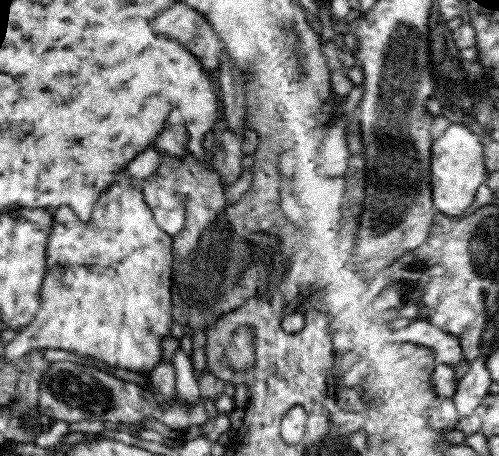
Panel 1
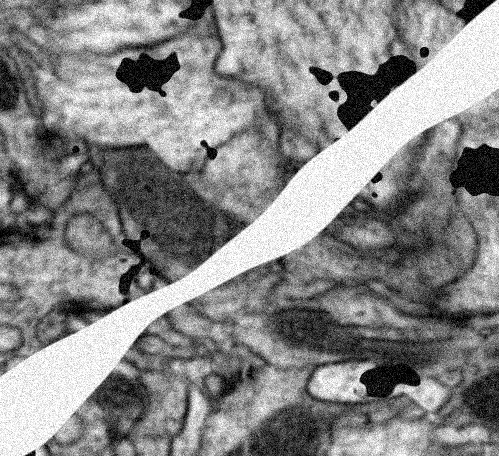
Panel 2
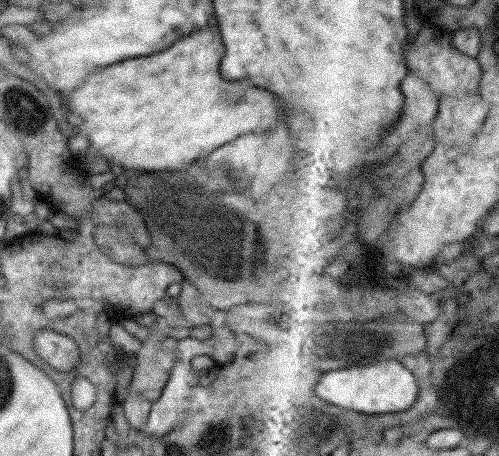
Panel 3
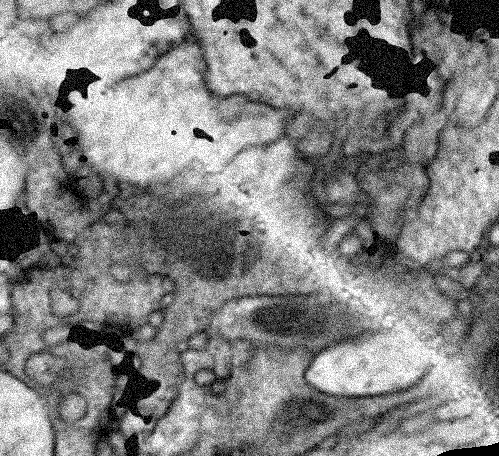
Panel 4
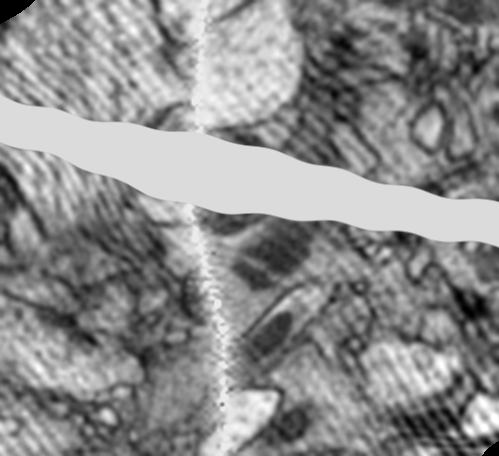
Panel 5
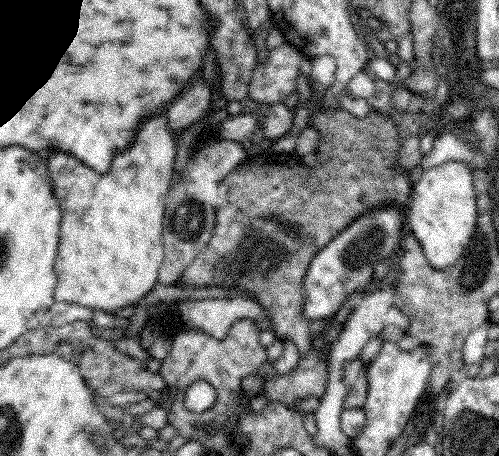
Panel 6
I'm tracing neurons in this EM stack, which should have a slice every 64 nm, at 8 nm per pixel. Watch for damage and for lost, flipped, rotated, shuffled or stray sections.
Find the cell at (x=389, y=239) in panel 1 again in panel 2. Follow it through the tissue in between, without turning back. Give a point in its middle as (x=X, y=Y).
(x=294, y=338)

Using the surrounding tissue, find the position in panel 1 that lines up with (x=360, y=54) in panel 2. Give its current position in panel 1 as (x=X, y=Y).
(x=105, y=38)

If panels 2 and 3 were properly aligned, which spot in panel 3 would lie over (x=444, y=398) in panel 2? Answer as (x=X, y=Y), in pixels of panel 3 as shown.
(x=417, y=393)

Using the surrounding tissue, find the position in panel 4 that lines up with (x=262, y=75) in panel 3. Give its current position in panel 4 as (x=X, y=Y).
(x=257, y=91)

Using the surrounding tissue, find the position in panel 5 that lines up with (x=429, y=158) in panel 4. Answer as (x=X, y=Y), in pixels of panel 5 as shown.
(x=61, y=318)

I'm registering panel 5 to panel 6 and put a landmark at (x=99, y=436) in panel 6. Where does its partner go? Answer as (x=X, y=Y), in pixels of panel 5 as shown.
(x=461, y=1)

